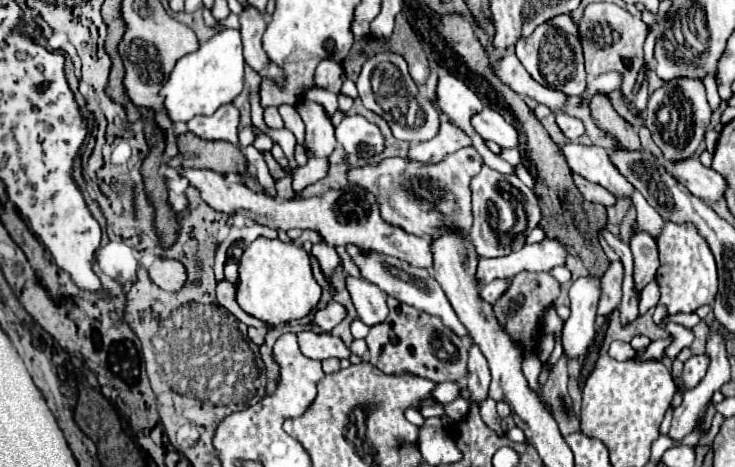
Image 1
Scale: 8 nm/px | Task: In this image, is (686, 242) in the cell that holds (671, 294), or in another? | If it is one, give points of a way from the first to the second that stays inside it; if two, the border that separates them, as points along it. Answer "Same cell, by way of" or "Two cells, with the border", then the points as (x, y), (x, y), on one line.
Same cell, by way of (676, 269)

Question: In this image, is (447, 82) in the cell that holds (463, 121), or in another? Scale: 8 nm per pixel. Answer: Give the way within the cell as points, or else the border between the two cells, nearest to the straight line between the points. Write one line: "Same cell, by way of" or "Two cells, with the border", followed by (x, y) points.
Same cell, by way of (458, 102)

